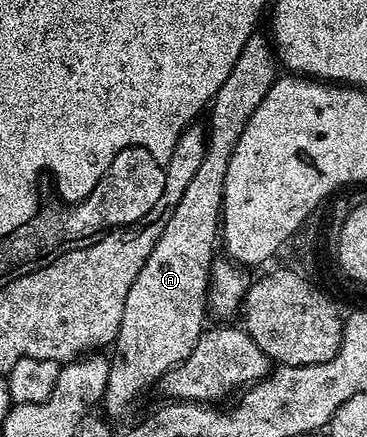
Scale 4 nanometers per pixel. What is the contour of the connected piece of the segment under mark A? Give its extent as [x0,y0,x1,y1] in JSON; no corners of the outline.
[102,32,278,418]

